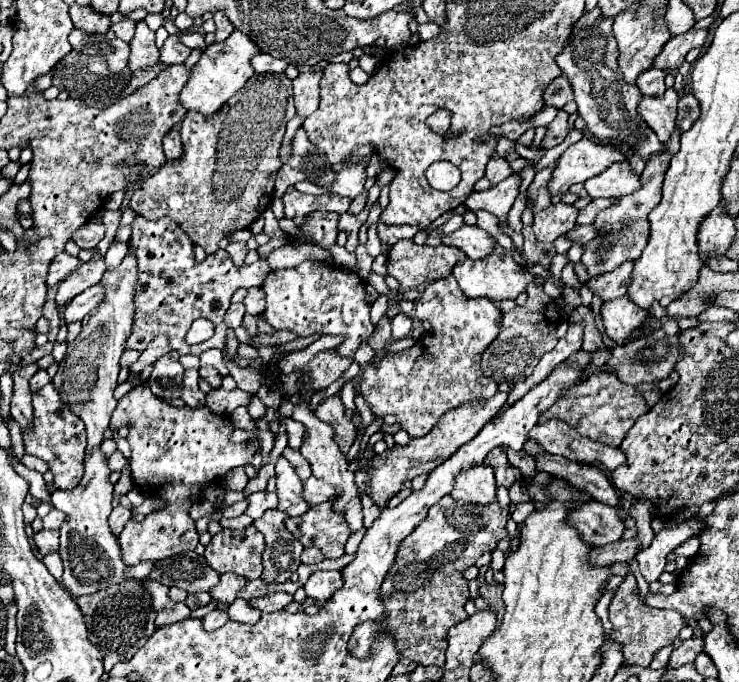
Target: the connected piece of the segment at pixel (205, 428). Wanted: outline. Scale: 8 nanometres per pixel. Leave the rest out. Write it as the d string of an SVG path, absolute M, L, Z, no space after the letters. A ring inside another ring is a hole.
M148 383L143 386L141 384L135 386L118 401L118 405L111 415L109 427L114 431L121 429L122 425L131 425L128 426L128 443L132 447L130 469L132 469L134 481L142 489L152 489L146 493L156 493L158 497L162 497L166 501L166 507L162 511L154 511L154 513L146 515L146 519L142 522L130 519L128 525L125 525L124 531L119 536L124 565L136 565L140 561L160 561L170 555L194 551L198 545L198 531L194 527L194 519L190 519L190 505L202 501L202 499L198 499L202 489L210 487L210 485L218 485L230 469L250 465L258 447L252 443L232 443L230 441L230 435L234 431L230 417L216 415L208 407L196 407L196 409L192 409L188 405L184 405L180 409L170 407L168 403L164 403L150 391Z

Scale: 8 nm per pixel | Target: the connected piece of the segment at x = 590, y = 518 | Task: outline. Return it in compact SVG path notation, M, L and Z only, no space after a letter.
M598 501L584 503L570 511L570 525L574 525L580 531L586 543L596 547L620 541L626 531L620 509Z

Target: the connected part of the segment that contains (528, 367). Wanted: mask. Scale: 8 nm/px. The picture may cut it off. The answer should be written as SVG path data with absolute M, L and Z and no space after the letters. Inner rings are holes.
M530 281L526 287L528 299L522 307L516 307L504 313L502 331L486 349L480 365L486 377L492 377L496 383L516 383L528 377L538 365L540 357L554 349L556 345L556 327L560 325L560 313L556 311L556 301L544 293L544 287L536 281Z

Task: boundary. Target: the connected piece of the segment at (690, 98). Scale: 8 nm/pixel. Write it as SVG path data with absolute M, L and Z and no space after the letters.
M692 93L684 95L678 103L678 117L676 117L676 125L682 129L682 131L688 131L696 119L700 117L700 103L696 101L696 97Z

